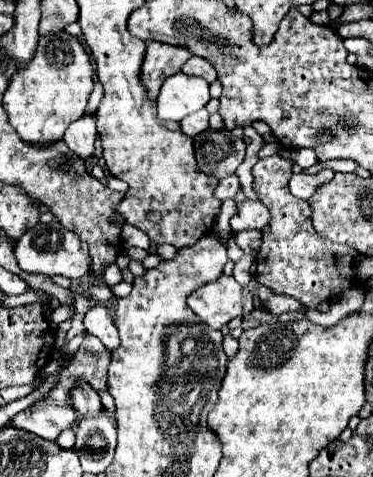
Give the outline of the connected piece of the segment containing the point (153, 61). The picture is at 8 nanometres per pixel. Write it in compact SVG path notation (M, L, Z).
M147 41L147 53L145 53L141 77L143 77L143 83L147 85L151 99L159 95L159 89L169 75L175 75L177 71L181 71L181 67L189 57L193 55L185 47Z

